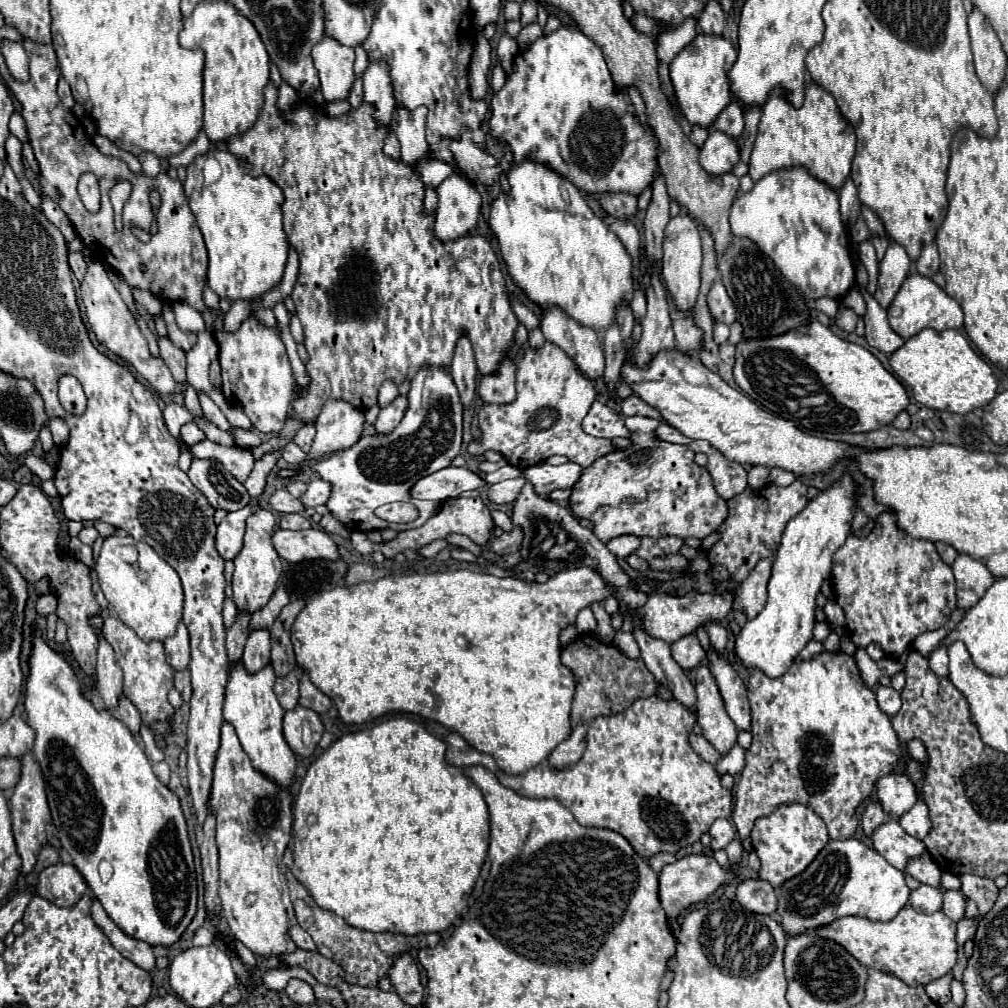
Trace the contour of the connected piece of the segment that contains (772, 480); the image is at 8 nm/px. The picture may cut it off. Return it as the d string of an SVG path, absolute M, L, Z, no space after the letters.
M773 468L771 474L769 474L769 484L775 484L775 486L789 486L797 480L795 474L787 472L787 470L781 470L781 468Z

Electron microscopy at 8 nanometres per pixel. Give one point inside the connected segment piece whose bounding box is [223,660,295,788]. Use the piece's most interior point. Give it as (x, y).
(251, 706)

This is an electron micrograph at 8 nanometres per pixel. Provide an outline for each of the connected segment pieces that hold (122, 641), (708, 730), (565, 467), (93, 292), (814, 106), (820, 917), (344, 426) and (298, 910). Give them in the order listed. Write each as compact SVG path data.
M107 616L103 624L103 636L107 642L113 646L117 660L123 670L123 694L137 706L141 712L141 718L145 724L149 724L155 734L159 746L165 746L163 734L169 728L169 716L175 712L173 706L167 700L167 692L173 688L173 668L167 664L165 652L163 652L163 642L143 642L129 626L125 626L119 618Z
M705 664L697 668L695 688L697 688L697 722L703 728L703 736L715 746L715 750L727 754L737 744L737 726L729 718L717 682Z
M567 462L561 466L549 466L549 464L537 464L523 470L523 476L533 484L533 490L547 498L557 488L573 488L573 484L581 476L581 466L575 462Z
M91 262L89 268L87 268L87 274L81 282L81 298L83 298L83 304L87 308L87 318L89 318L89 324L97 336L97 340L107 346L111 352L115 352L117 356L121 356L123 360L127 360L129 364L133 364L133 368L159 392L159 394L171 394L175 390L175 380L169 372L169 368L165 366L165 362L161 358L153 358L149 348L147 348L147 342L145 342L145 336L141 334L139 326L137 326L137 320L135 316L129 312L129 308L125 306L125 302L121 300L117 288L113 286L113 282L109 280L109 274L107 270L103 268L101 262Z
M809 84L805 90L805 104L801 108L793 108L783 90L775 90L769 94L759 122L759 134L753 144L751 160L749 160L749 176L753 182L761 180L765 174L781 170L781 168L807 168L807 172L839 190L849 178L851 160L855 154L855 134L847 132L849 122L839 112L835 98L817 84Z
M857 838L829 840L817 858L797 876L789 878L777 896L777 914L787 936L801 936L831 922L857 916L869 920L891 920L909 900L905 874L893 868L875 848Z
M329 400L315 420L317 436L307 458L319 460L327 454L353 446L361 438L363 422L365 416L361 410L341 400Z
M287 850L283 854L283 862L281 862L281 870L283 874L287 876L287 882L289 882L289 896L291 896L291 902L293 902L293 908L295 908L295 914L297 914L297 920L299 920L299 926L311 934L311 938L315 940L317 944L317 950L333 960L335 964L339 964L341 968L345 968L345 980L349 984L357 984L357 986L375 986L375 982L379 978L383 978L387 974L387 964L391 962L391 958L399 952L405 952L409 950L411 946L413 948L427 948L427 946L437 946L441 936L439 934L417 934L417 936L403 936L403 934L391 934L391 932L385 932L385 934L375 934L375 932L365 932L365 930L357 930L357 928L351 928L345 924L345 920L329 910L323 910L319 908L313 898L309 896L309 892L305 890L305 886L291 874L291 868L293 868L293 854L291 850Z

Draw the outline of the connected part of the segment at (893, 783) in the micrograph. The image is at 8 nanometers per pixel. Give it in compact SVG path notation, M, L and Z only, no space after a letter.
M889 774L877 780L877 798L885 814L901 818L917 802L915 784L905 774Z

